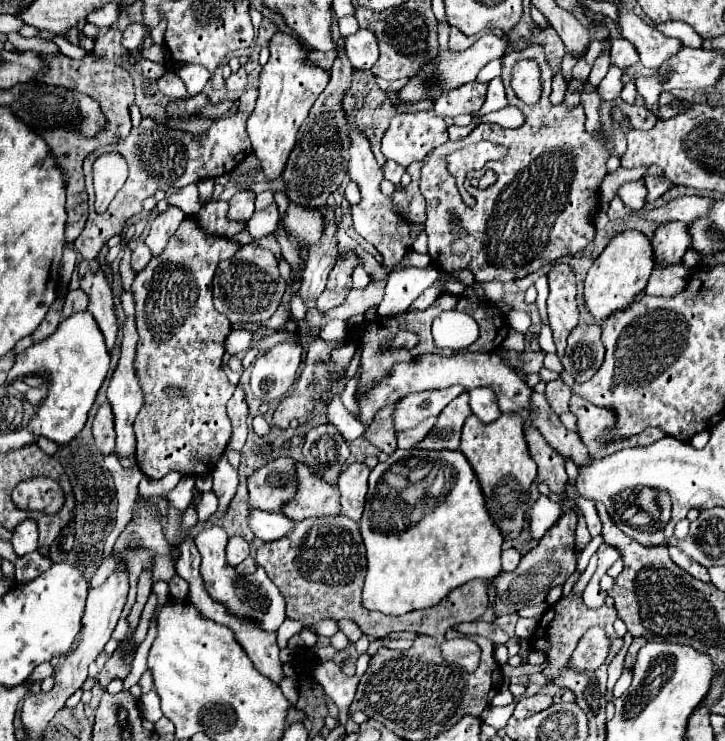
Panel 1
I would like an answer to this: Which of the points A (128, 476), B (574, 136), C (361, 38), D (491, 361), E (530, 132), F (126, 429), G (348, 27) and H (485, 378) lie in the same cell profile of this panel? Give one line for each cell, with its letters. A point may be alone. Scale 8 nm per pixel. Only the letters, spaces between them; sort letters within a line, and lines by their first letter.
A
B E
C
D H
F
G

